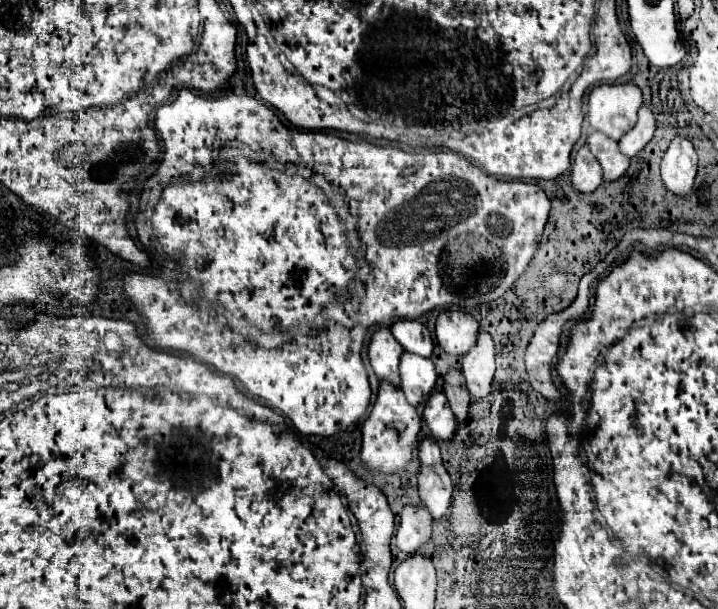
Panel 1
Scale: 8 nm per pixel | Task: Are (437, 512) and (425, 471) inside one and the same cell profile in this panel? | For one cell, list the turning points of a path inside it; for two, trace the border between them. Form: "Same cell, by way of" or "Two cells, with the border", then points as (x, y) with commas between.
Same cell, by way of (426, 492)

